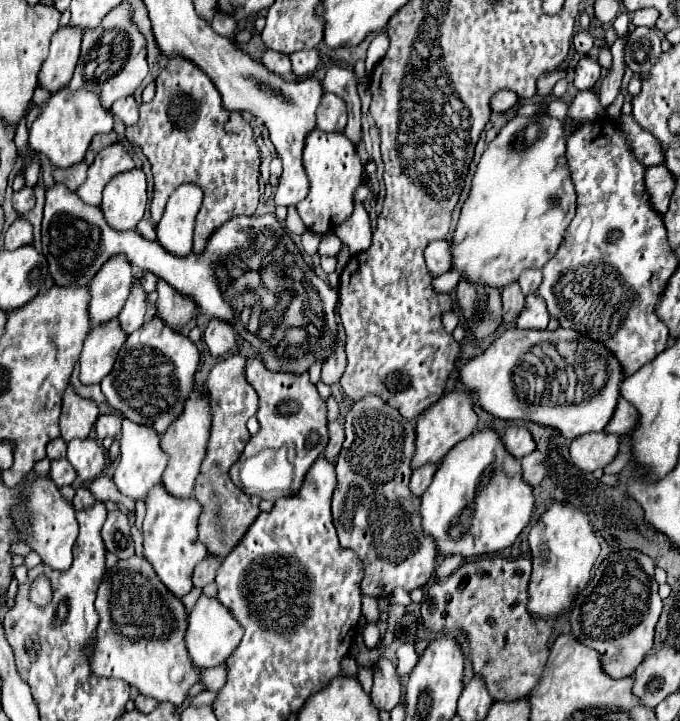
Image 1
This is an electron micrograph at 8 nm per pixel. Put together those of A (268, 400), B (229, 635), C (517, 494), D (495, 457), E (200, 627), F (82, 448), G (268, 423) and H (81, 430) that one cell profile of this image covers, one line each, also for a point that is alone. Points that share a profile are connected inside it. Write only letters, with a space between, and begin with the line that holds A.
A G
B E
C D
F
H

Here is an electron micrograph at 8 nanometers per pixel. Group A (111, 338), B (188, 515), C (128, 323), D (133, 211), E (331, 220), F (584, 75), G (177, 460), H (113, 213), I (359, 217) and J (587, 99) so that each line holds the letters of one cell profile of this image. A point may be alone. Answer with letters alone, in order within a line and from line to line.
A
B
C
D H
E
F
G
I
J

